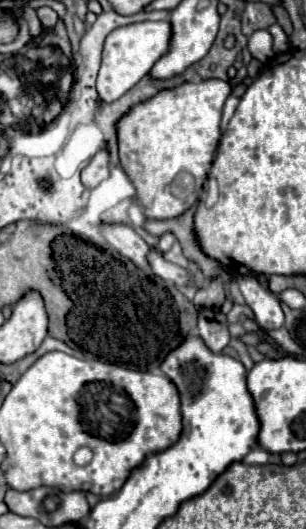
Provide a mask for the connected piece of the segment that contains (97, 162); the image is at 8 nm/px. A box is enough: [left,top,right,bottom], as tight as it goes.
[81,147,109,189]

